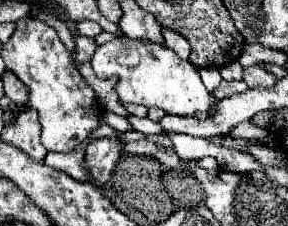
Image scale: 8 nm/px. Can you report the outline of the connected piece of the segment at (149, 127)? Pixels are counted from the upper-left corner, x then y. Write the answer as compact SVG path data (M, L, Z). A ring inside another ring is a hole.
M130 114L130 116L126 116L126 120L130 122L130 126L132 126L134 130L138 130L138 132L142 132L142 134L146 134L146 136L162 134L162 132L164 132L158 122L152 122L152 120L148 120L148 118L138 118L138 116L132 116L132 114Z

